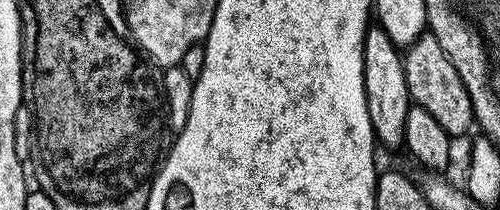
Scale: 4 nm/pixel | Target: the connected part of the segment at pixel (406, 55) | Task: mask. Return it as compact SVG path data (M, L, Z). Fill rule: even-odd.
M425 31L412 45L406 46L402 54L405 67L405 83L409 87L412 102L418 108L429 111L441 127L445 127L452 139L459 139L475 125L473 103L469 99L469 91L465 91L465 83L461 83L461 75L457 75L457 67L449 63L449 55L445 55L441 43L430 31Z

